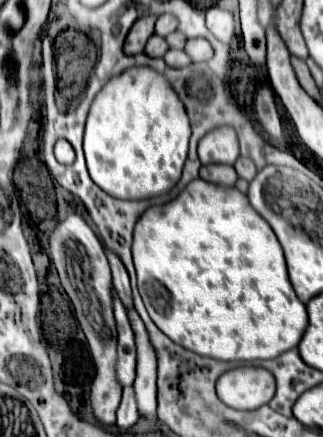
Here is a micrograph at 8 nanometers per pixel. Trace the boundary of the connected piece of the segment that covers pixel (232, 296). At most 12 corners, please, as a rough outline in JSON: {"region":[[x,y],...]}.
{"region":[[201,178],[133,234],[179,346],[273,360],[307,328],[277,236]]}

